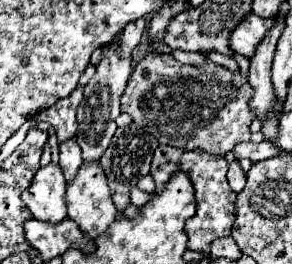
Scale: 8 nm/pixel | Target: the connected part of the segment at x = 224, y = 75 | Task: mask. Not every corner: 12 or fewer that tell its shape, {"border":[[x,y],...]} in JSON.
{"border":[[137,61],[121,113],[185,151],[249,141],[253,87],[215,63]]}

